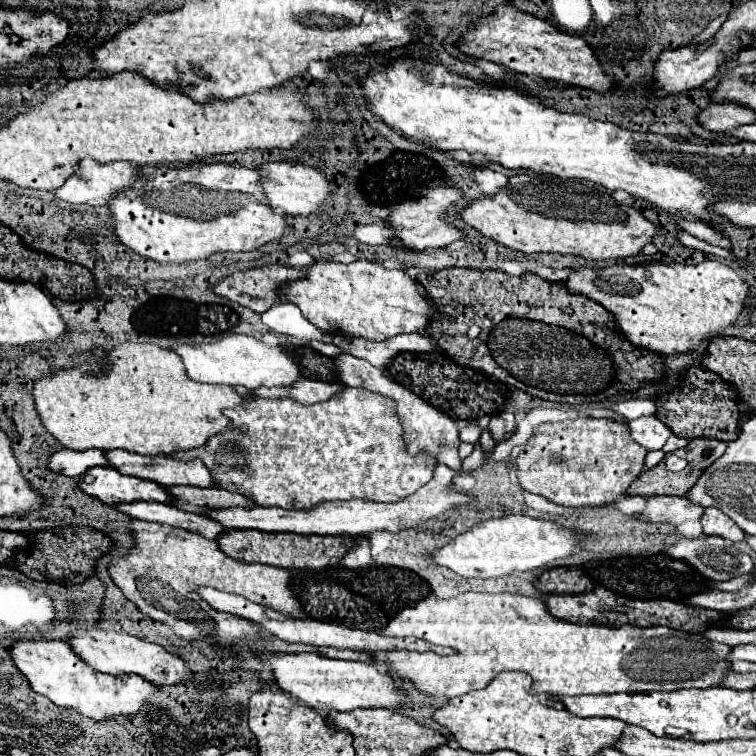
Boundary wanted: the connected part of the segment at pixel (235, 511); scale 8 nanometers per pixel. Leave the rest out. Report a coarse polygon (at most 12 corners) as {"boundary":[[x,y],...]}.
{"boundary":[[437,465],[405,501],[325,501],[297,509],[229,507],[205,515],[225,529],[369,535],[415,527],[467,505]]}

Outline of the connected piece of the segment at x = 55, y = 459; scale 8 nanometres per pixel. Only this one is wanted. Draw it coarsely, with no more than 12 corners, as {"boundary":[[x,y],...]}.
{"boundary":[[59,449],[47,469],[79,477],[85,469],[105,463],[103,451]]}

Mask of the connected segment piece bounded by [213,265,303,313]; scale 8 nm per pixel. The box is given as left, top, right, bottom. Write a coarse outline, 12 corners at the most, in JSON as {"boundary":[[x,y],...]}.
{"boundary":[[283,265],[237,271],[213,293],[257,313],[277,303],[285,281],[303,271]]}

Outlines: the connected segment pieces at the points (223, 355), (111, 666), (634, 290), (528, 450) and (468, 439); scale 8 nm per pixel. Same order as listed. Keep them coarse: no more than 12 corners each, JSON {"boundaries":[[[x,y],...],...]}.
{"boundaries":[[[247,335],[175,345],[199,383],[287,387],[299,371],[281,345]],[[77,629],[67,643],[107,675],[157,685],[191,677],[185,661],[123,631]],[[573,267],[563,281],[665,355],[733,327],[731,267]],[[541,423],[511,465],[525,491],[603,507],[641,471],[629,427]],[[467,425],[459,431],[459,439],[465,443],[479,441],[481,427]]]}

